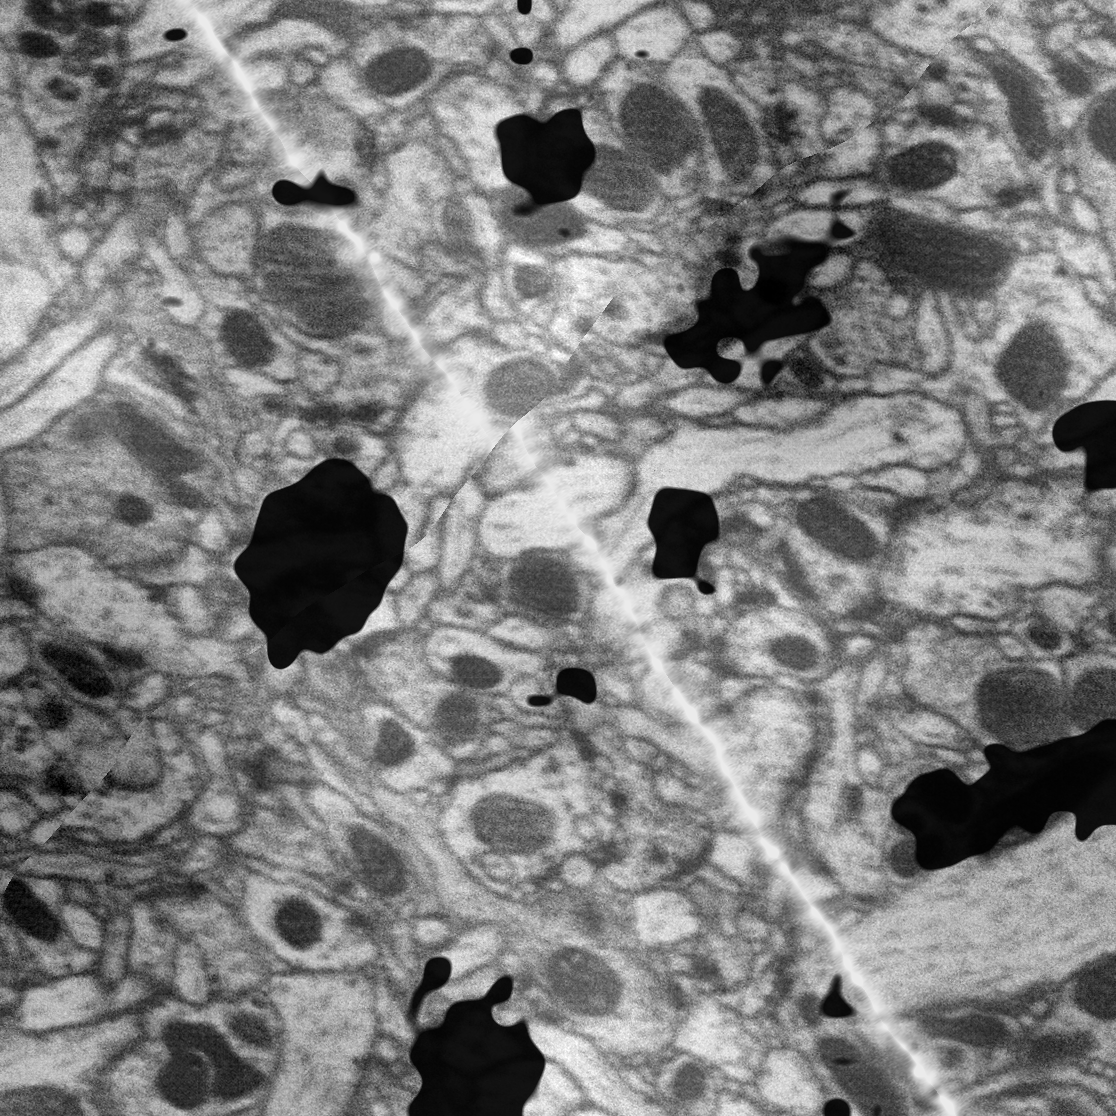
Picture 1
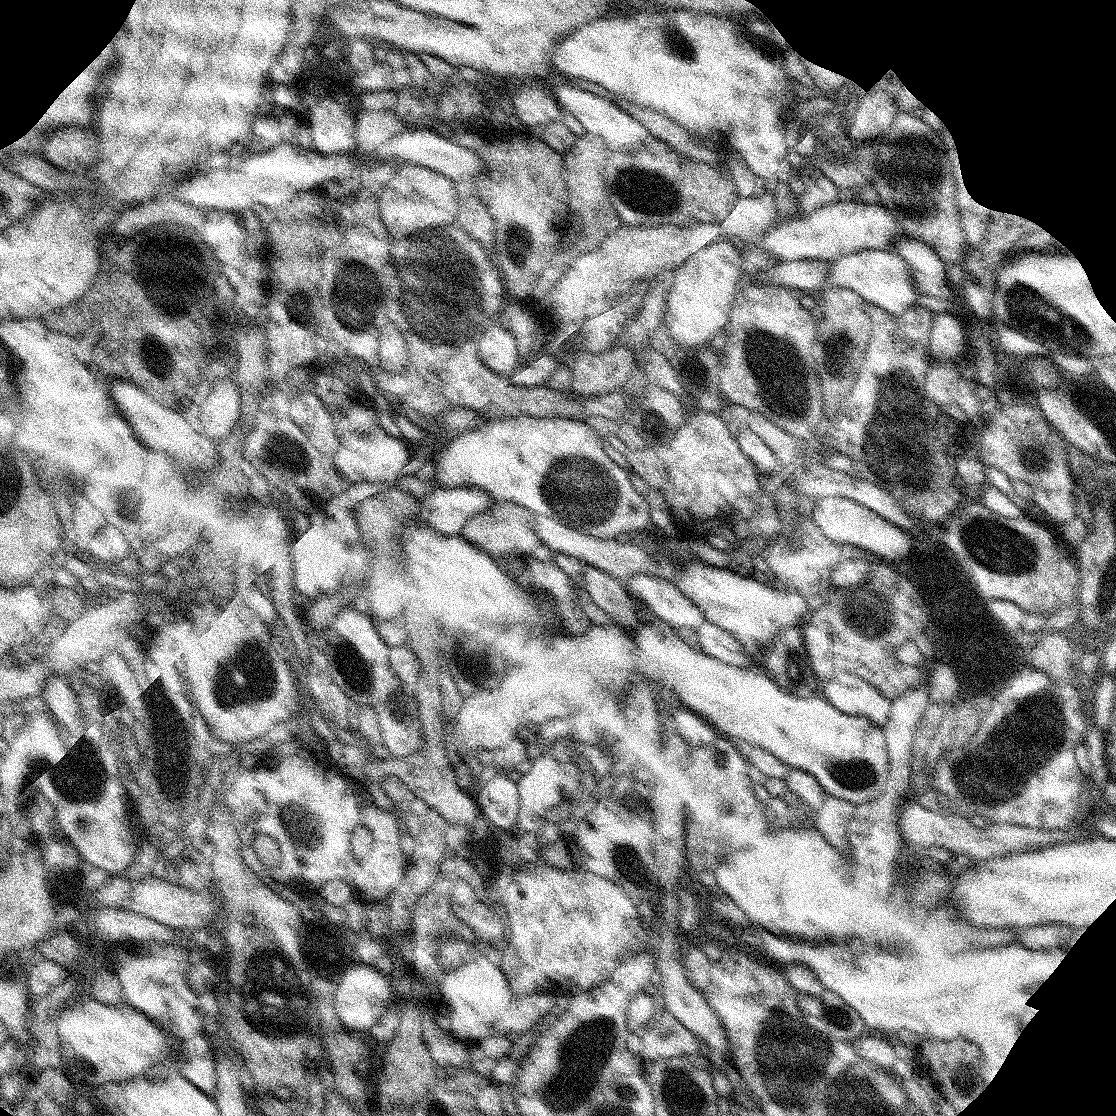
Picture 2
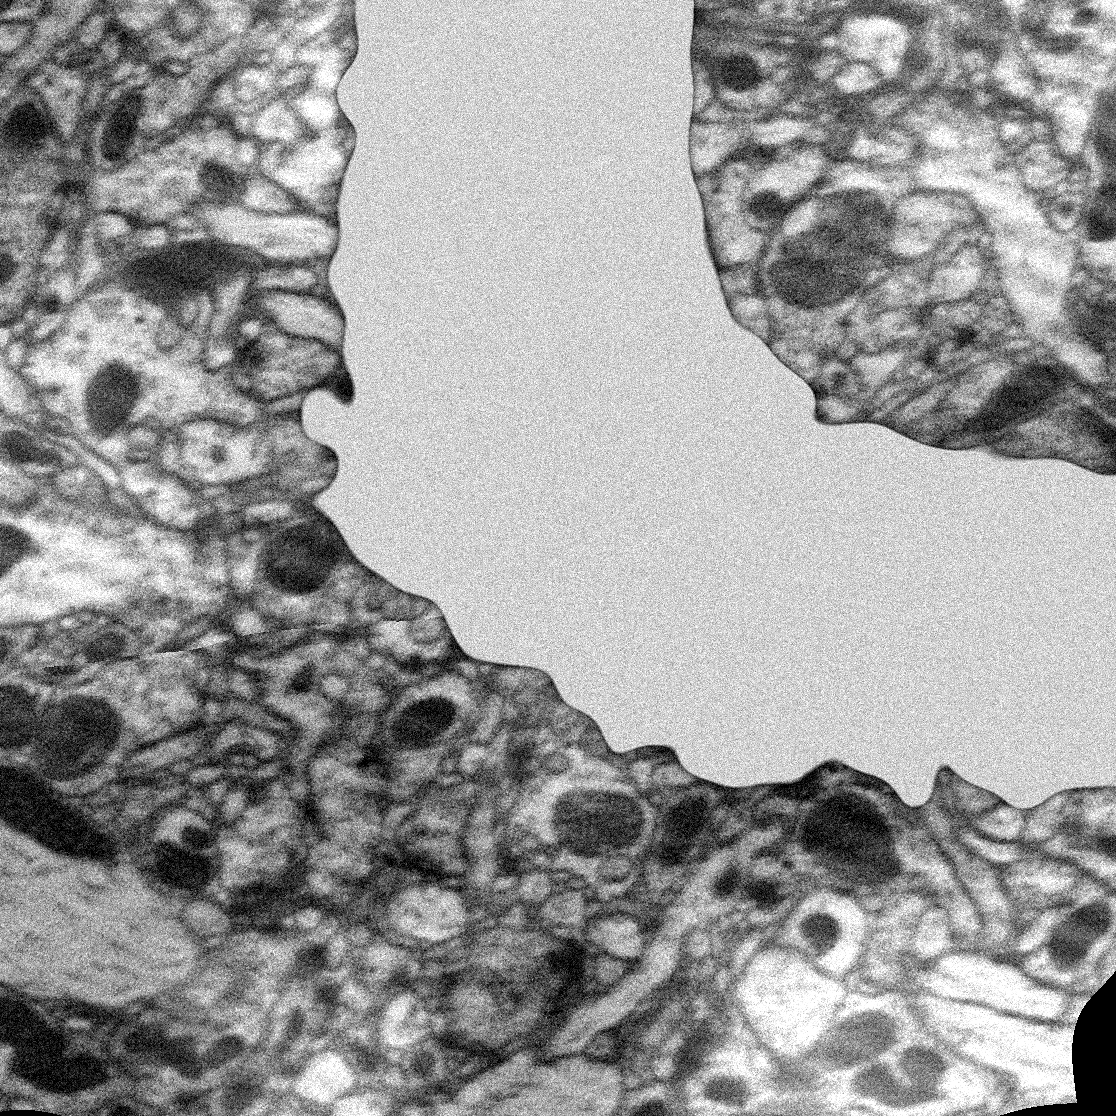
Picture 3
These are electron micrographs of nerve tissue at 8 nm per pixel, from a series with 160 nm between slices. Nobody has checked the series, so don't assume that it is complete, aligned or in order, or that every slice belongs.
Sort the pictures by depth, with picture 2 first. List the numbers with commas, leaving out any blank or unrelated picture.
2, 1, 3

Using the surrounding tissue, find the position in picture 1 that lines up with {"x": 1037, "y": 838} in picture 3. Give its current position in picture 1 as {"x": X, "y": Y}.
{"x": 75, "y": 836}

